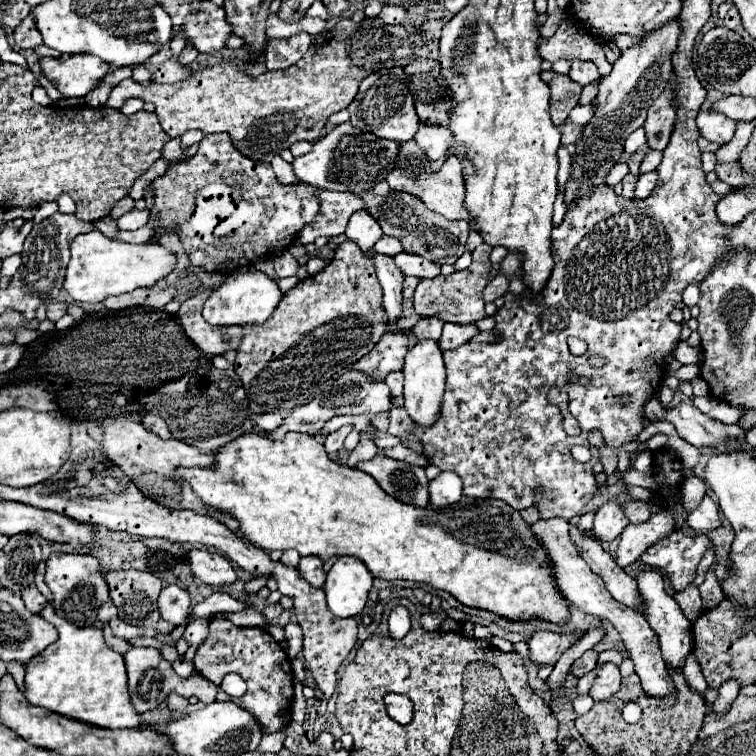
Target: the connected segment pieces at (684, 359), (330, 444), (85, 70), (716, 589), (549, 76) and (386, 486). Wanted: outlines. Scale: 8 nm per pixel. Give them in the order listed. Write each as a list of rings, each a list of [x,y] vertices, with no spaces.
[[[686,341],[678,343],[676,349],[672,351],[672,355],[674,355],[674,359],[680,361],[682,365],[684,365],[684,363],[698,363],[698,365],[700,365],[700,359],[702,359],[702,351],[700,351],[698,347],[690,347]]]
[[[346,425],[346,427],[334,431],[334,433],[330,433],[330,435],[326,437],[324,445],[326,445],[326,453],[328,453],[330,457],[334,457],[334,455],[342,449],[342,443],[344,443],[344,439],[346,439],[346,435],[348,435],[350,431],[352,431],[352,425]]]
[[[70,55],[66,61],[40,57],[42,73],[64,97],[84,97],[112,67],[92,55]]]
[[[712,567],[710,571],[706,573],[706,581],[702,583],[700,587],[700,595],[702,595],[702,603],[704,603],[704,609],[714,609],[720,605],[720,601],[724,599],[724,593],[720,591],[720,585],[718,585],[718,579],[716,575],[712,573]]]
[[[542,71],[540,79],[550,87],[550,115],[552,115],[552,123],[556,127],[560,127],[568,113],[578,105],[578,97],[582,93],[582,87],[578,83],[574,83],[570,77],[566,75],[558,75],[556,71]]]
[[[378,453],[374,459],[356,463],[356,469],[372,475],[388,495],[404,503],[414,503],[416,507],[428,507],[430,503],[428,479],[422,467],[408,465],[404,461],[396,461]]]

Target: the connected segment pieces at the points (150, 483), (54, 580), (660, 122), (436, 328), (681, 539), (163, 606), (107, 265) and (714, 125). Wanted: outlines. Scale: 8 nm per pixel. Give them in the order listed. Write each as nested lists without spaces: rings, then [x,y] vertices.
[[[104,417],[98,421],[104,427],[104,451],[112,459],[116,467],[120,467],[134,483],[136,487],[150,497],[152,501],[172,507],[172,509],[192,509],[200,515],[208,515],[210,507],[202,503],[202,499],[196,499],[188,487],[182,487],[182,477],[176,475],[178,467],[212,467],[214,457],[210,453],[202,453],[196,447],[190,447],[176,439],[160,439],[154,433],[146,431],[142,423],[134,421],[132,417]]]
[[[52,553],[46,565],[46,585],[52,591],[52,607],[56,615],[60,615],[62,619],[66,619],[76,627],[94,625],[98,607],[110,601],[108,585],[104,581],[104,575],[98,569],[98,559],[92,555]]]
[[[672,83],[662,91],[662,95],[648,109],[644,131],[646,131],[648,147],[654,151],[664,151],[676,123],[676,109],[672,107],[670,101],[672,101]]]
[[[426,317],[426,319],[418,321],[418,325],[414,327],[414,333],[418,339],[438,341],[442,335],[442,327],[444,327],[444,323],[438,317]]]
[[[674,529],[666,539],[656,541],[640,555],[640,563],[662,571],[674,591],[684,591],[696,577],[696,567],[704,553],[712,547],[706,535],[686,535]]]
[[[168,585],[160,593],[158,607],[160,607],[160,617],[164,621],[172,625],[182,625],[190,615],[190,595],[178,585]]]
[[[98,229],[86,235],[78,235],[70,245],[70,253],[72,259],[66,271],[64,289],[78,303],[100,303],[106,297],[130,293],[136,287],[152,287],[176,267],[176,253],[156,241],[130,245],[116,239],[108,239]]]
[[[700,111],[696,121],[700,135],[718,145],[728,143],[736,131],[736,121],[728,119],[726,115],[720,115],[720,111]]]

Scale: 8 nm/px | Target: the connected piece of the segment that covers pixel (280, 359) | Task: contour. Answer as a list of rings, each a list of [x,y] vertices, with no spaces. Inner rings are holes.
[[[342,243],[326,269],[302,279],[294,289],[282,295],[268,323],[244,327],[244,339],[238,349],[234,371],[246,389],[250,409],[254,413],[292,409],[308,403],[324,381],[350,369],[360,357],[372,351],[386,331],[388,317],[382,309],[382,291],[376,279],[376,267],[372,267],[372,259],[354,243]]]

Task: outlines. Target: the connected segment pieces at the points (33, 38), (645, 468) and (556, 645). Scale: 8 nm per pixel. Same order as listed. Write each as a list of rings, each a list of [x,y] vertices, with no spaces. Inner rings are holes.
[[[28,15],[16,29],[14,29],[14,41],[20,49],[34,49],[42,45],[42,35],[36,29],[34,15]]]
[[[642,447],[638,451],[638,455],[634,457],[634,463],[632,463],[632,469],[640,471],[640,473],[650,473],[652,471],[652,451]]]
[[[536,633],[528,647],[530,647],[530,661],[544,667],[544,665],[556,665],[560,655],[578,641],[582,633],[576,635],[558,635],[558,633]]]

